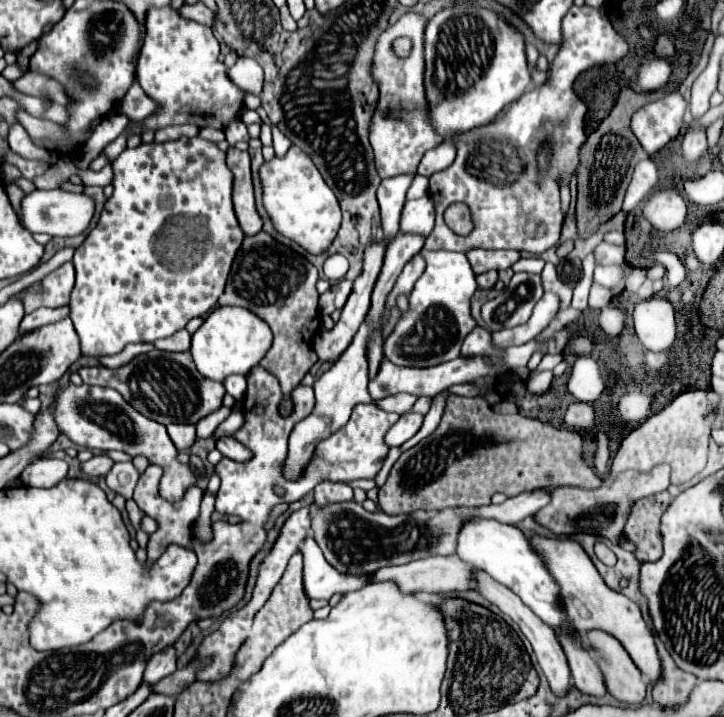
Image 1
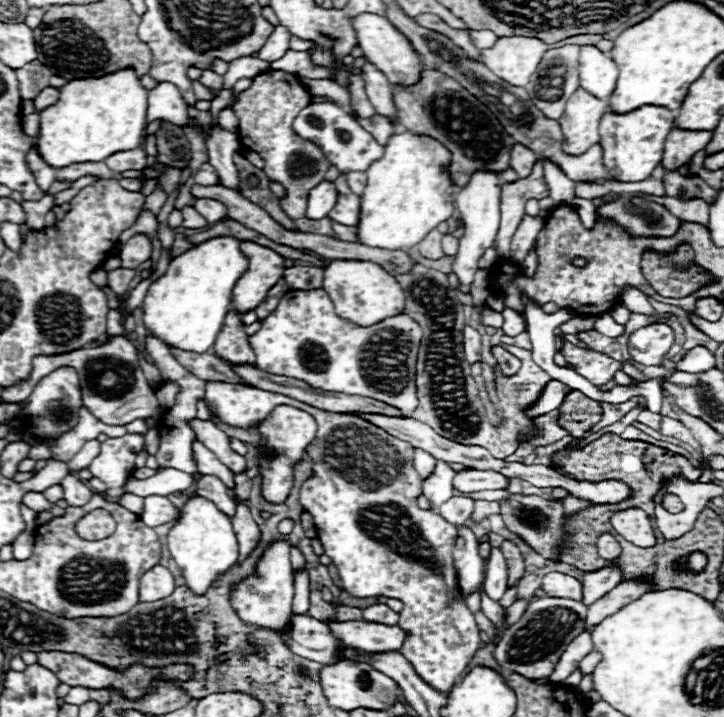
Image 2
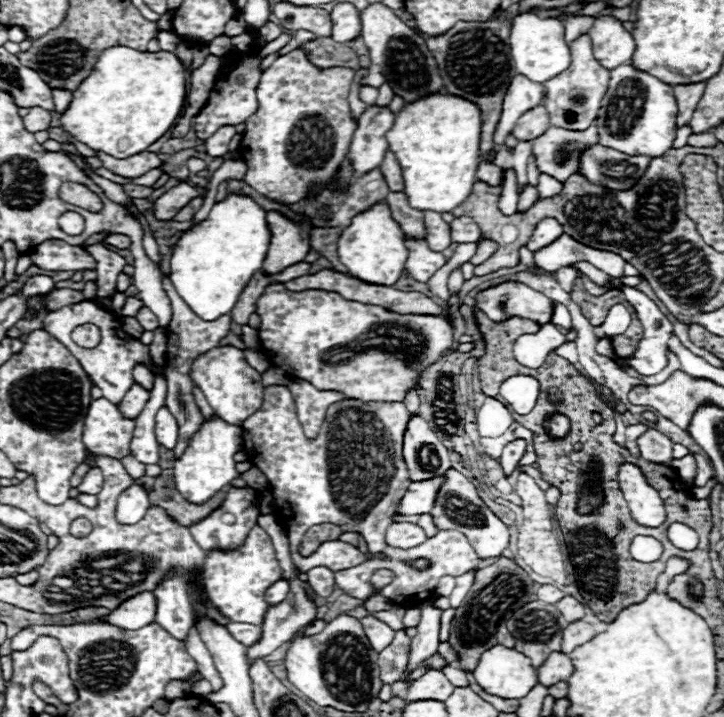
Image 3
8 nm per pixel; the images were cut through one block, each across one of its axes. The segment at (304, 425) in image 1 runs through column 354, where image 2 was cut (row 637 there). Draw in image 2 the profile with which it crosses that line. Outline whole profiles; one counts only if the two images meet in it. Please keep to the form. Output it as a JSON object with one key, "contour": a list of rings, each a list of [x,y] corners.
{"contour":[[[326,622],[326,626],[332,630],[332,634],[354,648],[366,650],[366,652],[390,652],[400,650],[406,632],[400,626],[386,626],[386,624],[370,624],[370,622]]]}

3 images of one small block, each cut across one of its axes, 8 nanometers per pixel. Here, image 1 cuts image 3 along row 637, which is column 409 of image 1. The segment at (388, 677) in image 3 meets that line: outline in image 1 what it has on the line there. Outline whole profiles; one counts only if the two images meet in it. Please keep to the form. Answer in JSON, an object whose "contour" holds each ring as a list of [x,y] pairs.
{"contour":[[[396,394],[396,396],[388,396],[384,400],[378,400],[376,406],[384,408],[386,412],[396,412],[396,414],[404,414],[412,408],[412,404],[416,402],[416,396],[412,394]]]}

